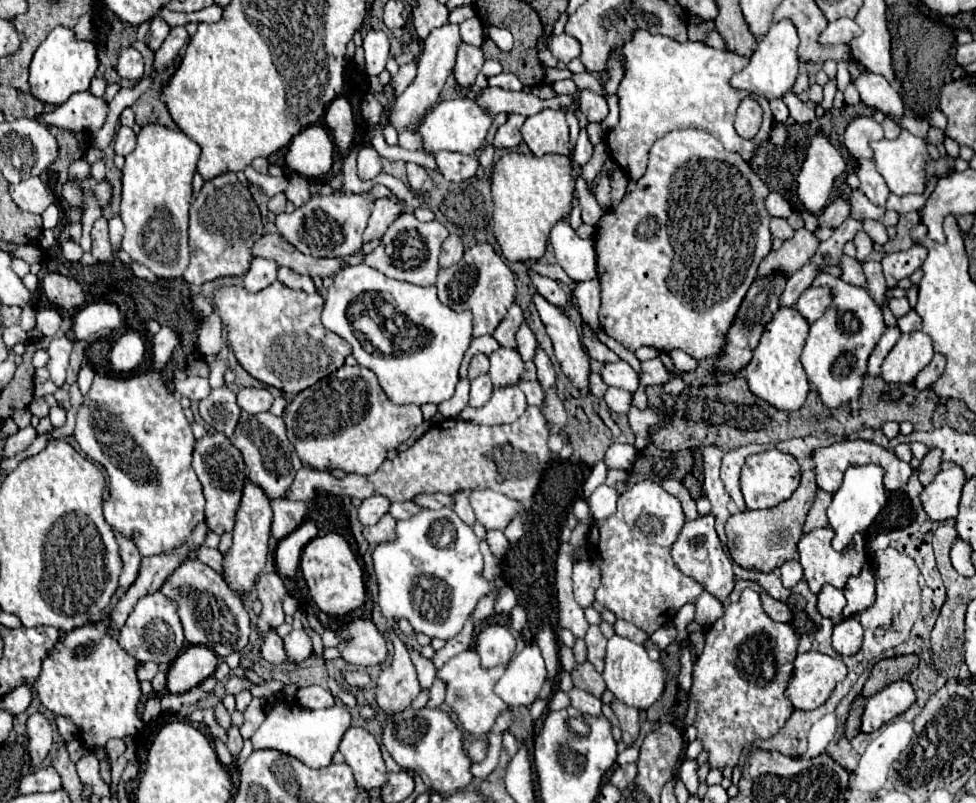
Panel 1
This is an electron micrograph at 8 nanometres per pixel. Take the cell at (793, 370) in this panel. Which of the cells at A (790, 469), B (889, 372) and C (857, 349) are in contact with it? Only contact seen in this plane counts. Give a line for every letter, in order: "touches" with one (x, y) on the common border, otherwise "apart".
A: apart
B: apart
C: touches (801, 360)

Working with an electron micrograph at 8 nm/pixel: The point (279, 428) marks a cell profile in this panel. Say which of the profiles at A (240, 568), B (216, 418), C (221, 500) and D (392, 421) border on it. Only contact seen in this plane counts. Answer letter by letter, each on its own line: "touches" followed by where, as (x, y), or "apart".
A: touches (259, 487)
B: touches (236, 425)
C: touches (241, 456)
D: touches (291, 441)

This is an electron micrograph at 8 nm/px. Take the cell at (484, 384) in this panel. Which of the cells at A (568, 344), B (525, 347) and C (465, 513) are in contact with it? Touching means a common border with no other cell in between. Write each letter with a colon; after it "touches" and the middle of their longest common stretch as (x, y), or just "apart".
A: apart
B: apart
C: apart

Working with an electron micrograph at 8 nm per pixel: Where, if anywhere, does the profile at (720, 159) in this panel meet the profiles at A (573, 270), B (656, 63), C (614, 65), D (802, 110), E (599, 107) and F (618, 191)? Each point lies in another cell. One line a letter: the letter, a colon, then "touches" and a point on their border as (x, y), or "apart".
A: touches (596, 257)
B: touches (697, 129)
C: apart
D: apart
E: apart
F: touches (618, 204)

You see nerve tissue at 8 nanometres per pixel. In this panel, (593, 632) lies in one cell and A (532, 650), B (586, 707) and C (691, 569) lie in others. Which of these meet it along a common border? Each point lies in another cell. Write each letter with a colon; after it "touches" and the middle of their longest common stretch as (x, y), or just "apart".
A: apart
B: apart
C: apart

